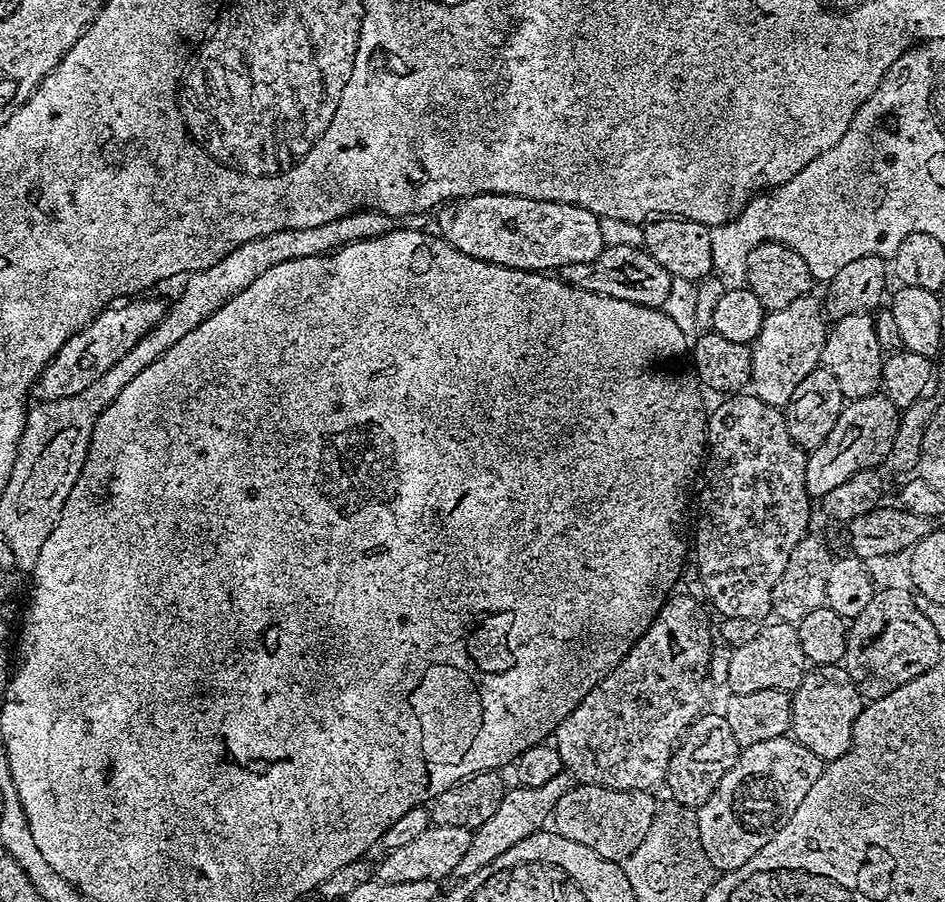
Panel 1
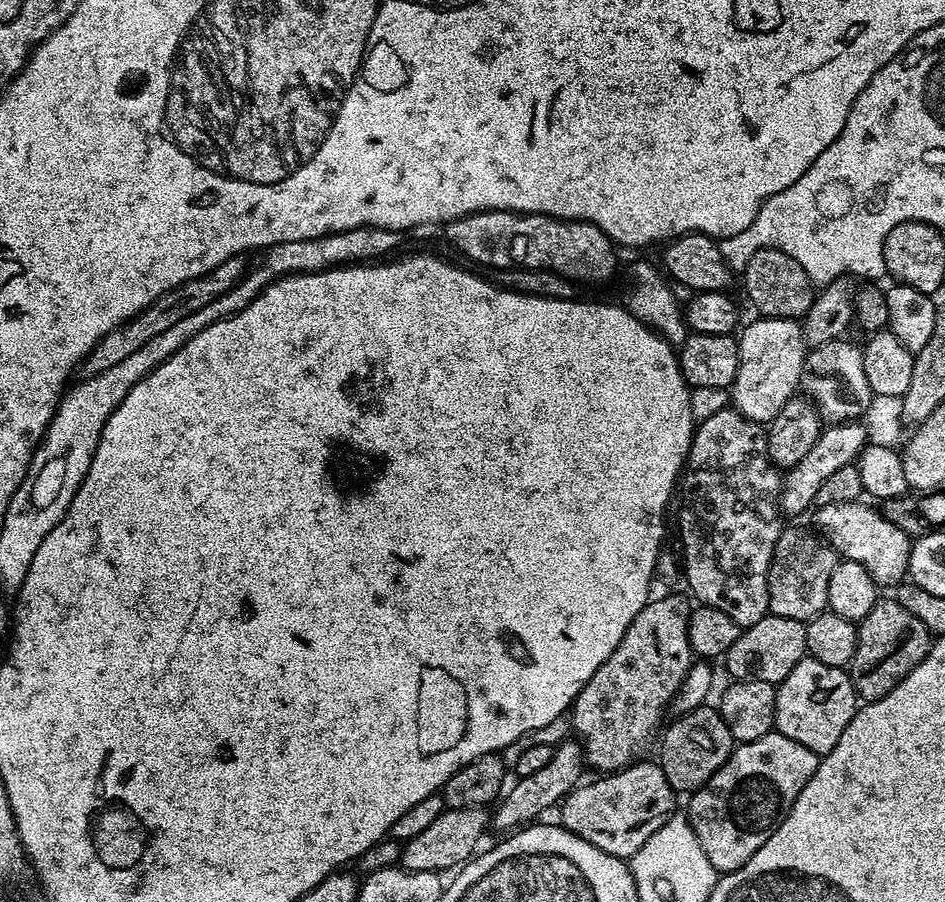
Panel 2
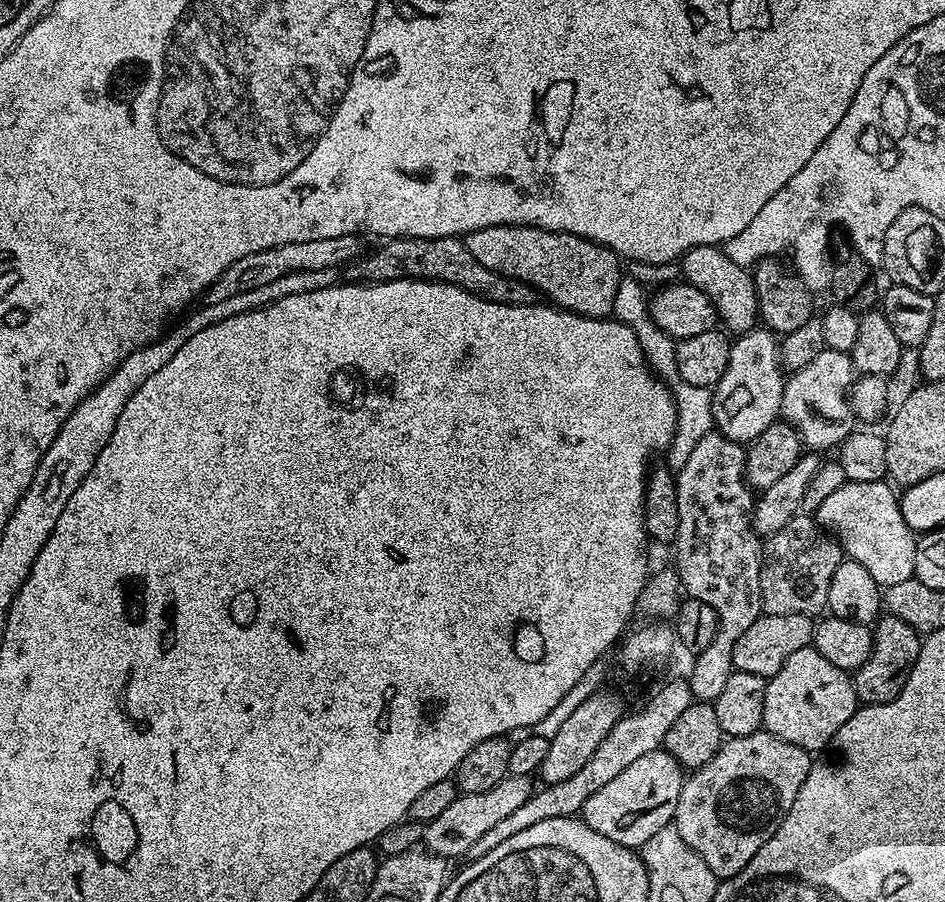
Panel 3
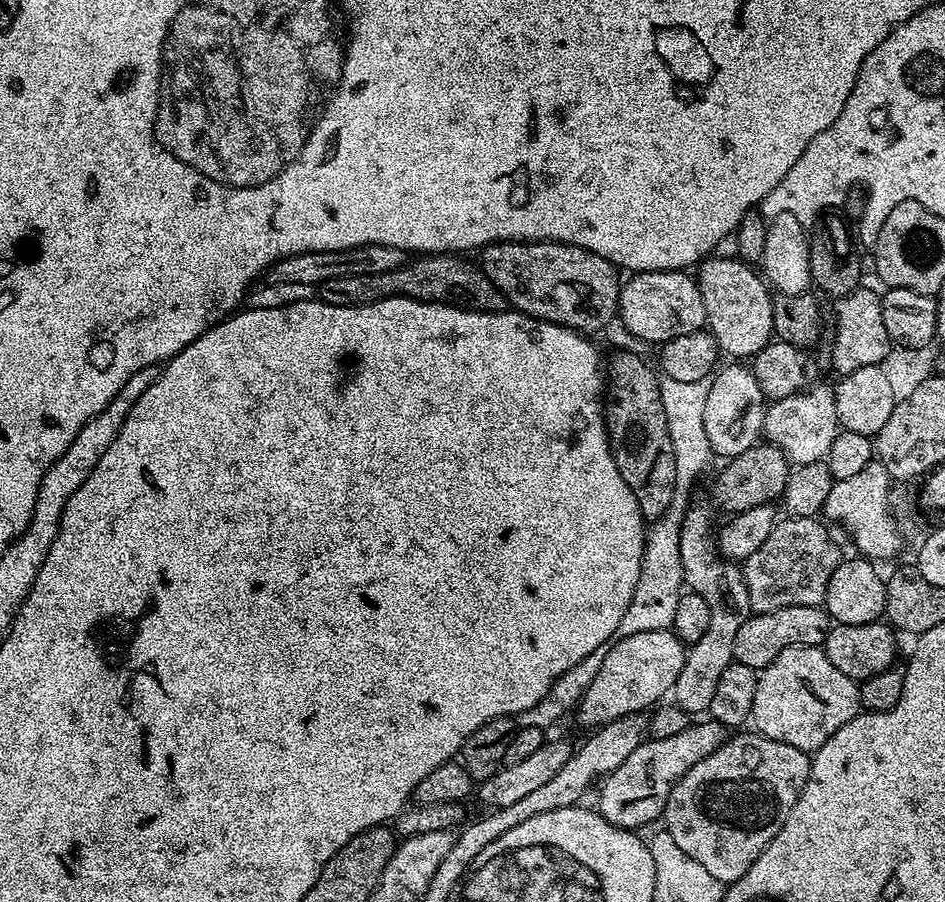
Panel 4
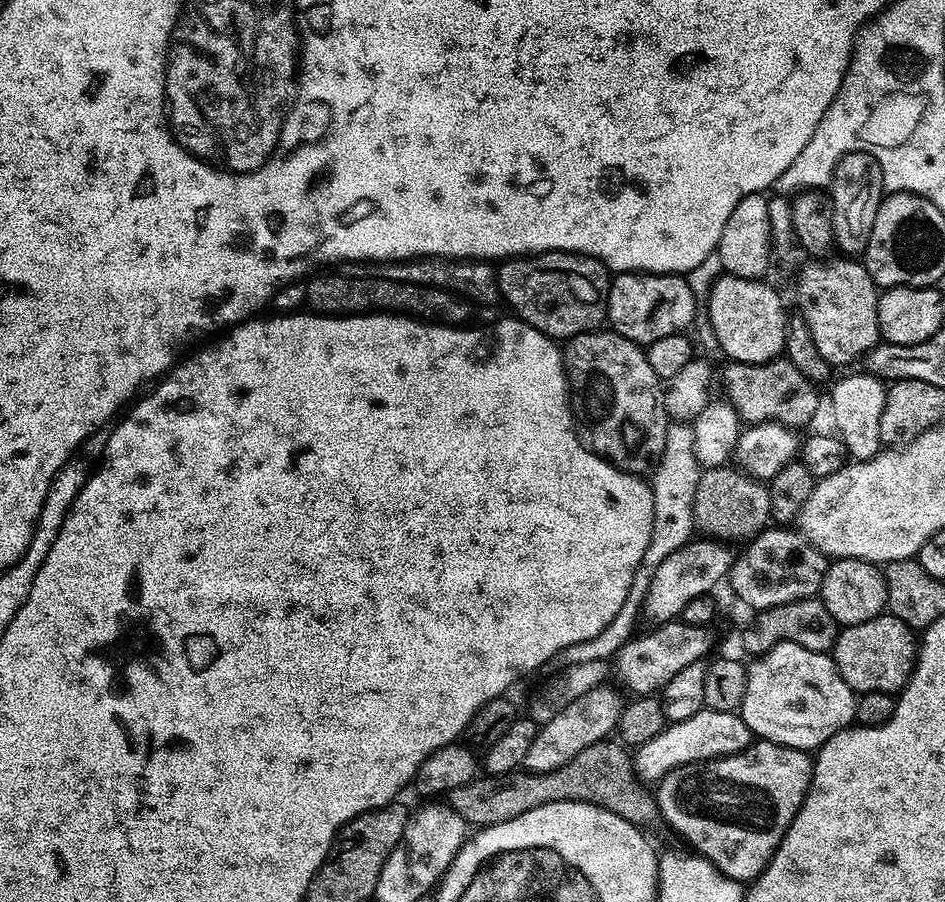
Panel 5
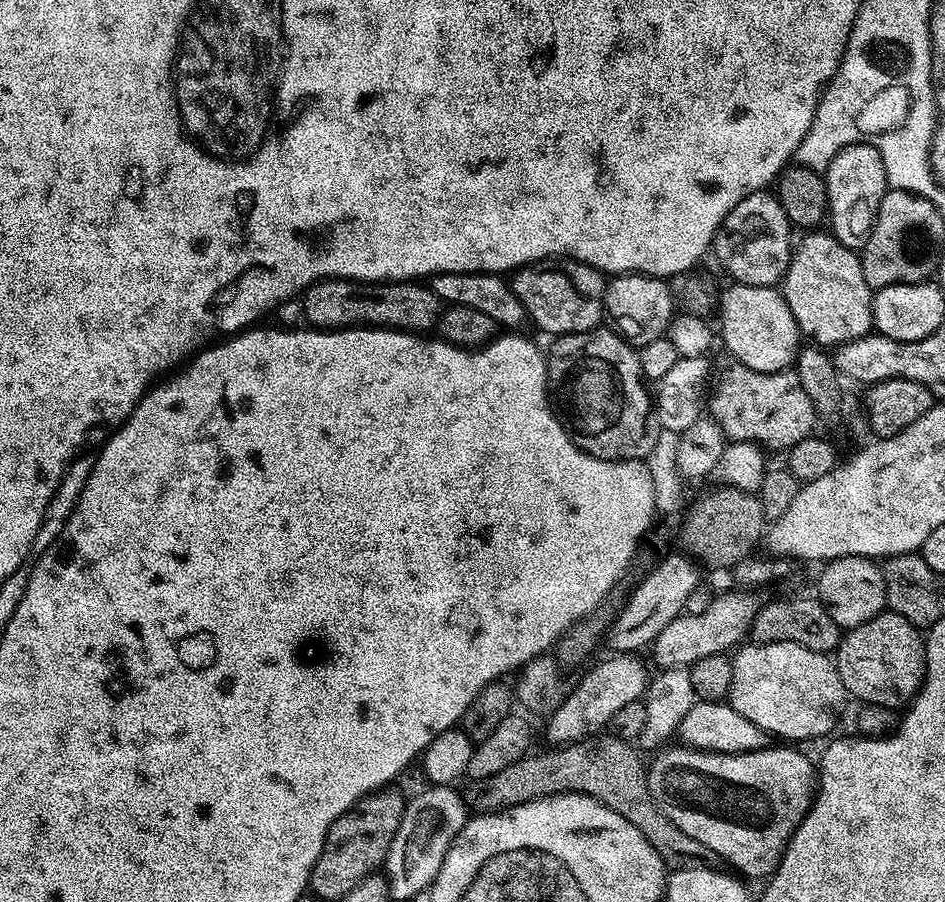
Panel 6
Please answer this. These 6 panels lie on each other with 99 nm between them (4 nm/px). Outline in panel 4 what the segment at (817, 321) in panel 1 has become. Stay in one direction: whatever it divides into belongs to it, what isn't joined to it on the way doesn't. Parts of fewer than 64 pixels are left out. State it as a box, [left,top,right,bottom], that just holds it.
[703,362,766,458]

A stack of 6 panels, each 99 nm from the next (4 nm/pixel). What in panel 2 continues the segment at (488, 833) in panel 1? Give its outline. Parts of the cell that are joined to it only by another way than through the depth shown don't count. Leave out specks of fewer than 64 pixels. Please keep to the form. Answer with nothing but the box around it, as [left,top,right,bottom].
[490,738,586,834]

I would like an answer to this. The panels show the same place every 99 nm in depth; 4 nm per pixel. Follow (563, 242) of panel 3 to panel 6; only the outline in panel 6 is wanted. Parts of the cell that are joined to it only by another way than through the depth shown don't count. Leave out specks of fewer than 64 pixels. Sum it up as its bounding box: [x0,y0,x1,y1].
[510,258,606,338]

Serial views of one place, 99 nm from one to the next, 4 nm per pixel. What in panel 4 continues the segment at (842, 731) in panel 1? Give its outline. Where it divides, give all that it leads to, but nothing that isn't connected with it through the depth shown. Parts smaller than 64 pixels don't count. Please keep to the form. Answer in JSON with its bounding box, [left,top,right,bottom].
[750,647,861,754]

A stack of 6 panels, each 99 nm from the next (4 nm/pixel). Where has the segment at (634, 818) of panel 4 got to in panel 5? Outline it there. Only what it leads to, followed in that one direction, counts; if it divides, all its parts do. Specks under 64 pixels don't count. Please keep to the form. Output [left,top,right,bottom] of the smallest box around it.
[634,707,753,782]

